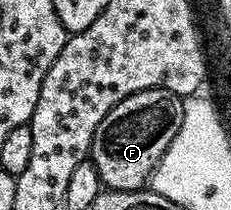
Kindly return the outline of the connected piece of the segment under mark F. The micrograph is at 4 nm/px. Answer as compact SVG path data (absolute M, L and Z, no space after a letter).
M148 88L131 94L99 122L89 147L88 159L93 161L102 185L114 192L140 192L150 183L167 146L183 126L184 99L166 88Z

